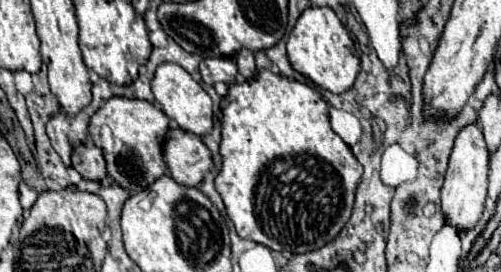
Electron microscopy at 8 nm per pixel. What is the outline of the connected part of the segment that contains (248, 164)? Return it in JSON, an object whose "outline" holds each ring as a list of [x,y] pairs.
{"outline":[[[261,70],[251,82],[229,86],[229,94],[221,100],[221,112],[223,140],[219,150],[223,168],[215,178],[215,188],[225,202],[227,216],[235,224],[237,234],[271,250],[291,254],[319,250],[319,246],[335,240],[349,222],[363,168],[351,148],[331,130],[329,106],[321,94],[303,82]]]}

